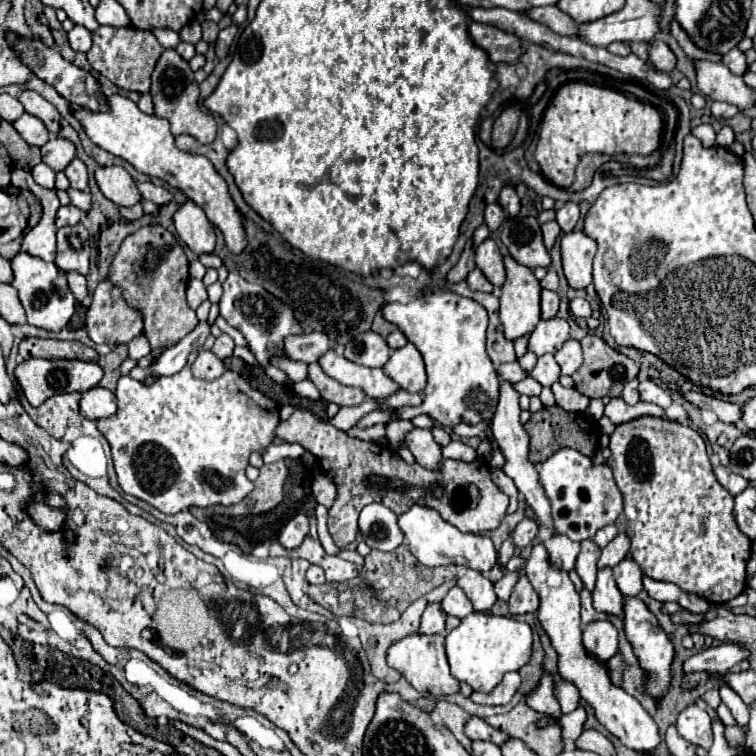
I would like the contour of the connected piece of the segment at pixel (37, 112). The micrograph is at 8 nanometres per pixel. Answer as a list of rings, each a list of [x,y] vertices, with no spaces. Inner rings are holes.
[[[24,91],[24,93],[20,93],[18,99],[30,115],[38,117],[46,125],[46,129],[52,137],[56,137],[60,133],[60,113],[56,111],[56,107],[52,103],[48,103],[36,91]]]

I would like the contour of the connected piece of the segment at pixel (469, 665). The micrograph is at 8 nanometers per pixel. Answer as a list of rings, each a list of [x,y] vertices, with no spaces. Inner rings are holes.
[[[472,613],[446,635],[446,657],[450,673],[468,683],[474,691],[492,691],[508,671],[518,671],[530,661],[532,629],[514,617],[496,617],[490,613]]]

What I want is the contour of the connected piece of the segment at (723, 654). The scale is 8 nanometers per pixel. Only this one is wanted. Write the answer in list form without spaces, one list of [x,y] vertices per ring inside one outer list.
[[[722,643],[716,647],[708,647],[706,651],[696,653],[694,657],[690,657],[684,663],[684,671],[686,673],[726,673],[734,667],[738,667],[738,663],[742,663],[744,659],[750,657],[750,651],[744,645],[736,645],[736,643]]]

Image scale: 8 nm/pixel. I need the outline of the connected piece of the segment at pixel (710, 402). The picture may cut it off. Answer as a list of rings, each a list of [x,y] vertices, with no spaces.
[[[712,395],[706,397],[706,401],[700,405],[702,409],[710,409],[718,415],[720,421],[724,423],[738,423],[740,417],[742,417],[742,411],[740,411],[740,405],[736,403],[730,403],[730,401],[722,401],[722,399],[716,399]]]

